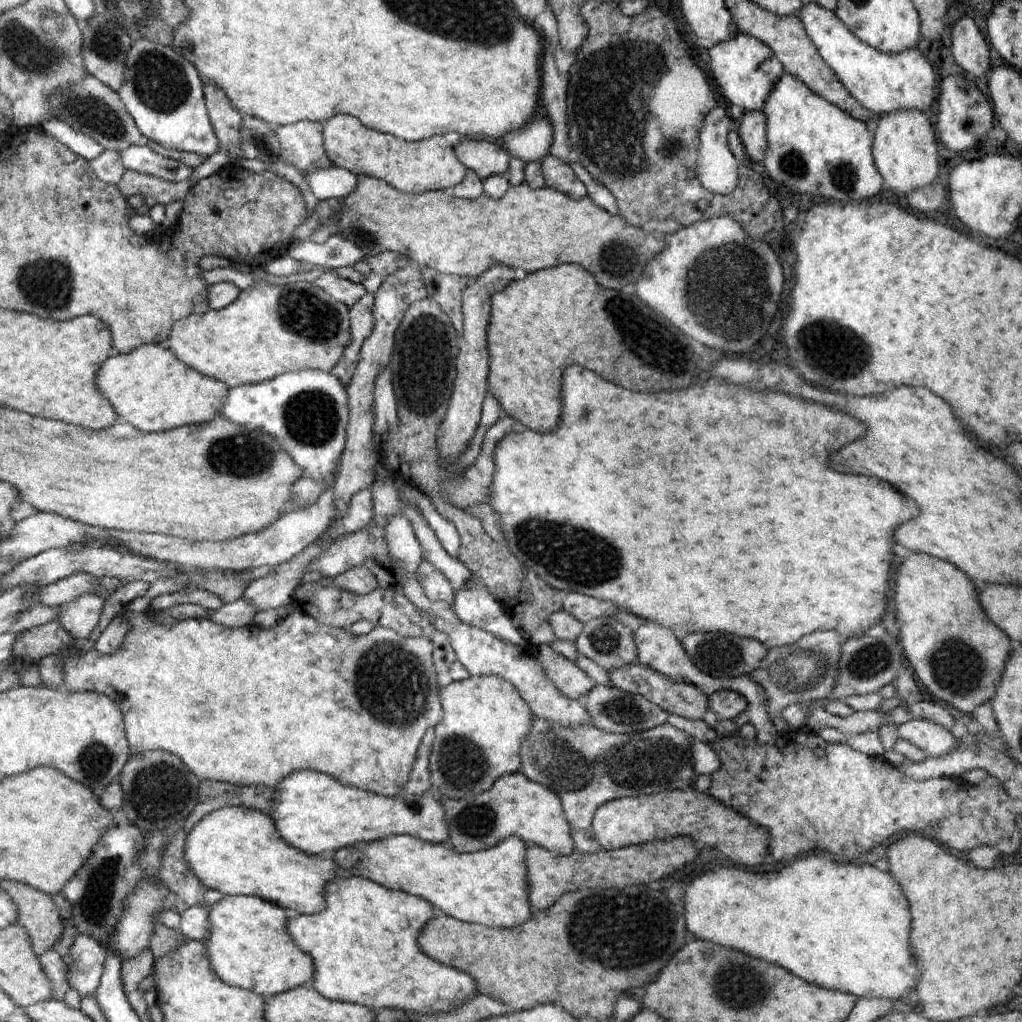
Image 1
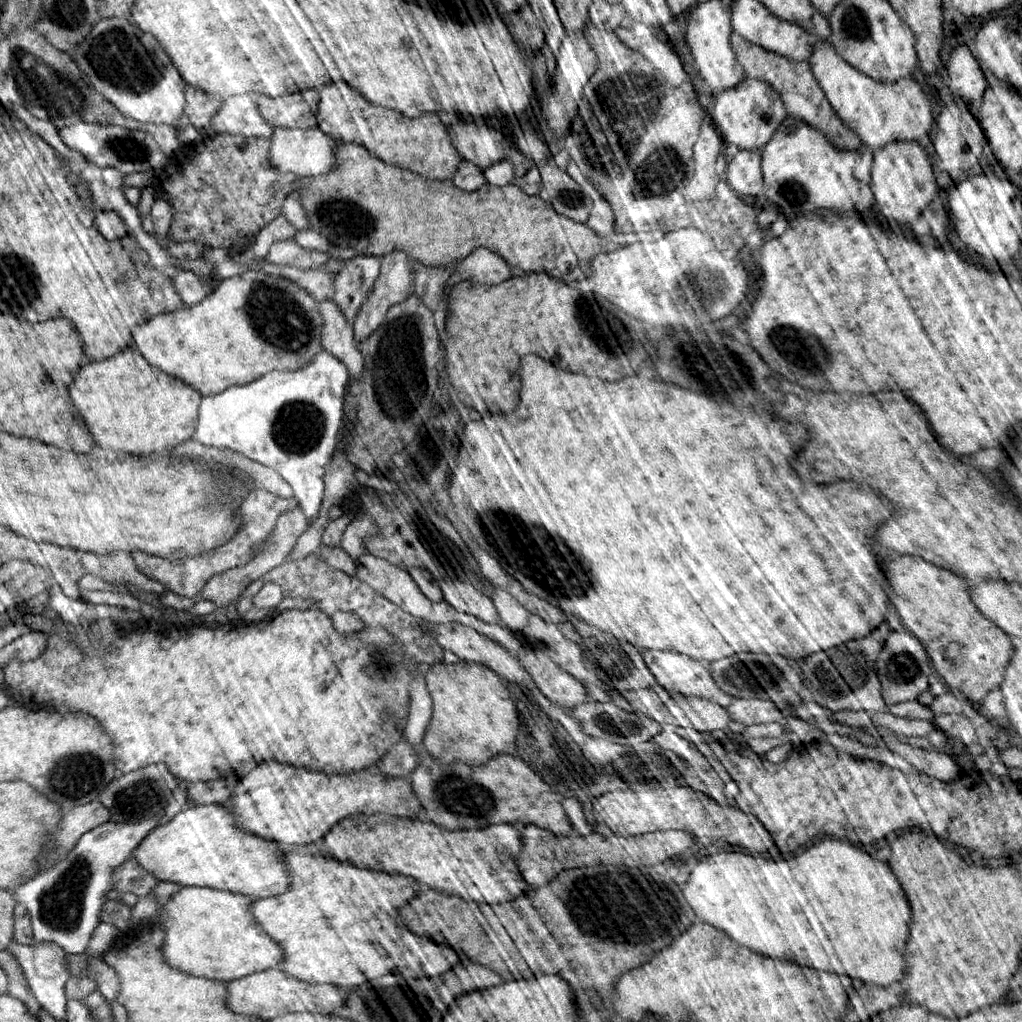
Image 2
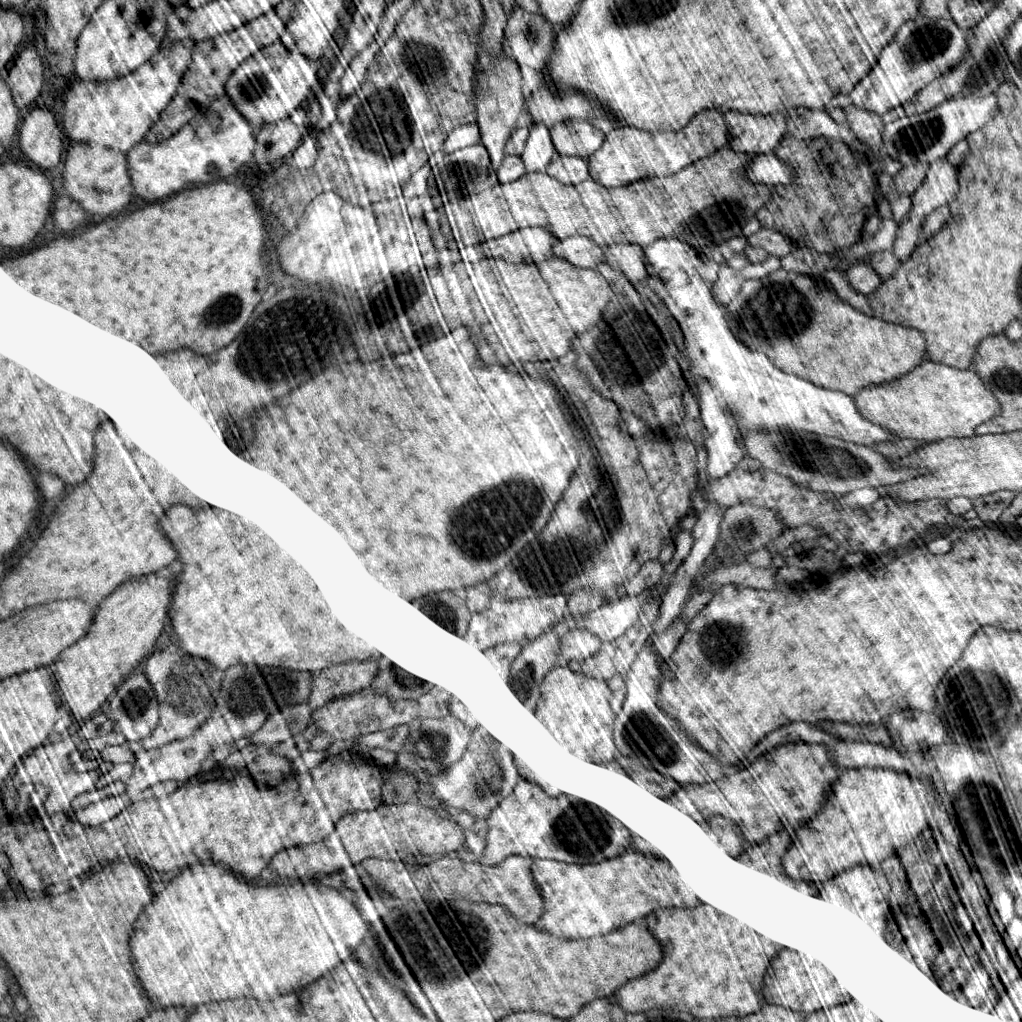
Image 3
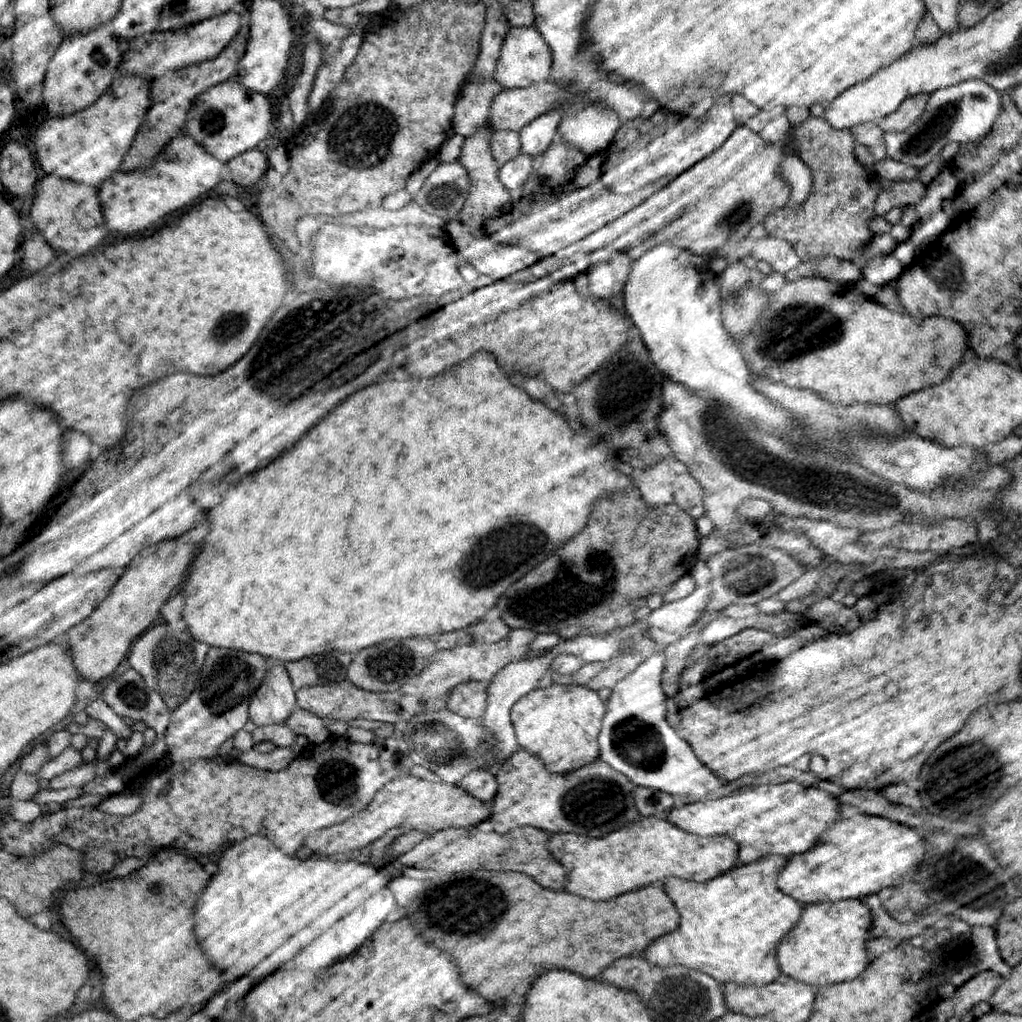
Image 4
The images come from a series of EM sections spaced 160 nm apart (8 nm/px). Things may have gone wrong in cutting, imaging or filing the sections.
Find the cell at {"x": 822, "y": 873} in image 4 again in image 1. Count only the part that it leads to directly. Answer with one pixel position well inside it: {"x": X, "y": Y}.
{"x": 238, "y": 850}

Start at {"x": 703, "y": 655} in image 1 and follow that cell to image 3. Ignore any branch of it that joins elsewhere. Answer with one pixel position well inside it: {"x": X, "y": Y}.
{"x": 249, "y": 695}

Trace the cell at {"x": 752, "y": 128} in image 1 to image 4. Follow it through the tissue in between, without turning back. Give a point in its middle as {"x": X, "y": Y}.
{"x": 247, "y": 169}

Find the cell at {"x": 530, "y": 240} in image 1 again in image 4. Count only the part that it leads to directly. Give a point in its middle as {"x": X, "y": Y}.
{"x": 719, "y": 201}

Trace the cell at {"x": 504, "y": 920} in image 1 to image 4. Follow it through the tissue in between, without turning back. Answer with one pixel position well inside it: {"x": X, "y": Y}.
{"x": 634, "y": 857}

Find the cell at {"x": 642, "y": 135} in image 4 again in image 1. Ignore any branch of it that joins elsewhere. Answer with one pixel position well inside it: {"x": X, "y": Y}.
{"x": 415, "y": 168}

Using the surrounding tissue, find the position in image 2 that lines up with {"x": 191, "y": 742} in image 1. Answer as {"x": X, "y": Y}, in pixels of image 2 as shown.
{"x": 191, "y": 749}

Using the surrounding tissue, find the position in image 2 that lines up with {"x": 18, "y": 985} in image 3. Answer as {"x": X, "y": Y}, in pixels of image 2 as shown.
{"x": 1000, "y": 956}

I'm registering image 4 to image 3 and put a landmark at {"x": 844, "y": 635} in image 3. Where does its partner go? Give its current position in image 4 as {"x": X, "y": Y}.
{"x": 835, "y": 696}

